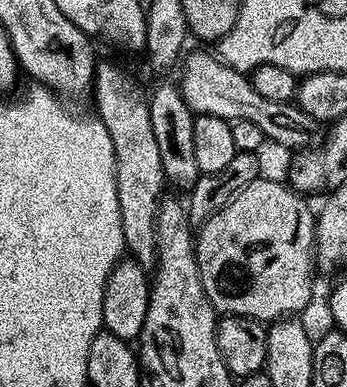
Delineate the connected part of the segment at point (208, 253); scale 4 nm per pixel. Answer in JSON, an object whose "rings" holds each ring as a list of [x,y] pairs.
{"rings":[[[254,180],[235,193],[232,200],[199,226],[200,234],[199,231],[195,234],[194,242],[202,287],[217,314],[253,317],[258,322],[271,323],[300,315],[312,301],[316,223],[314,209],[297,190],[283,180],[264,180]]]}

